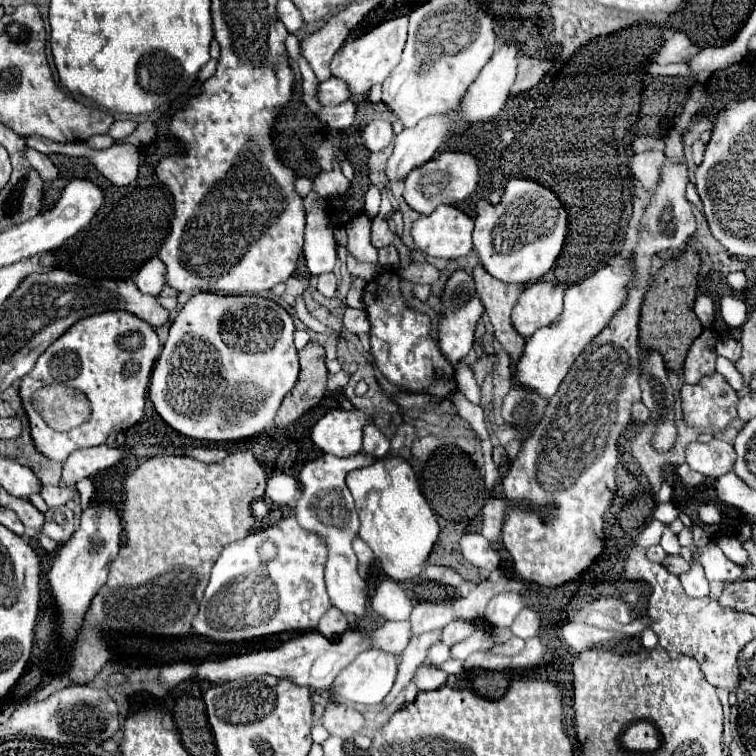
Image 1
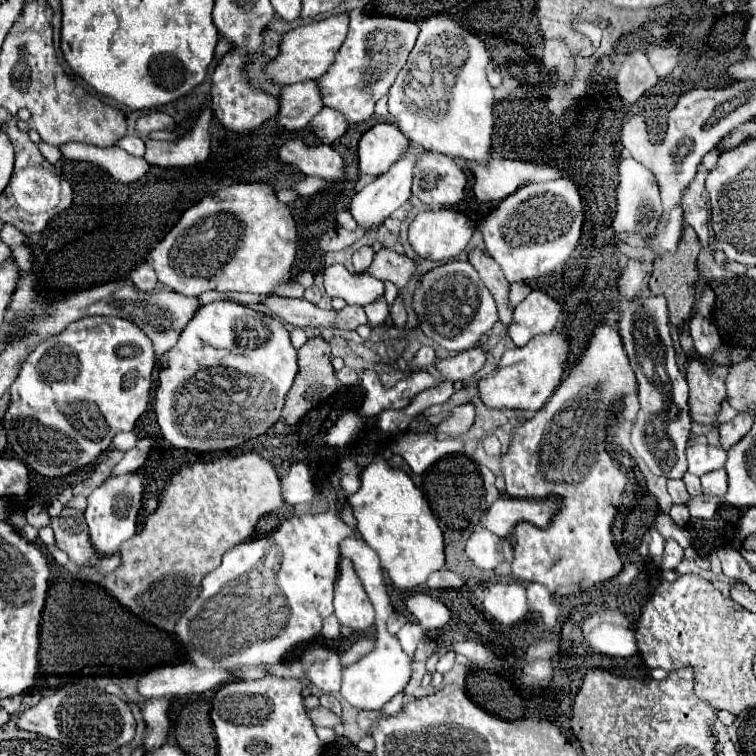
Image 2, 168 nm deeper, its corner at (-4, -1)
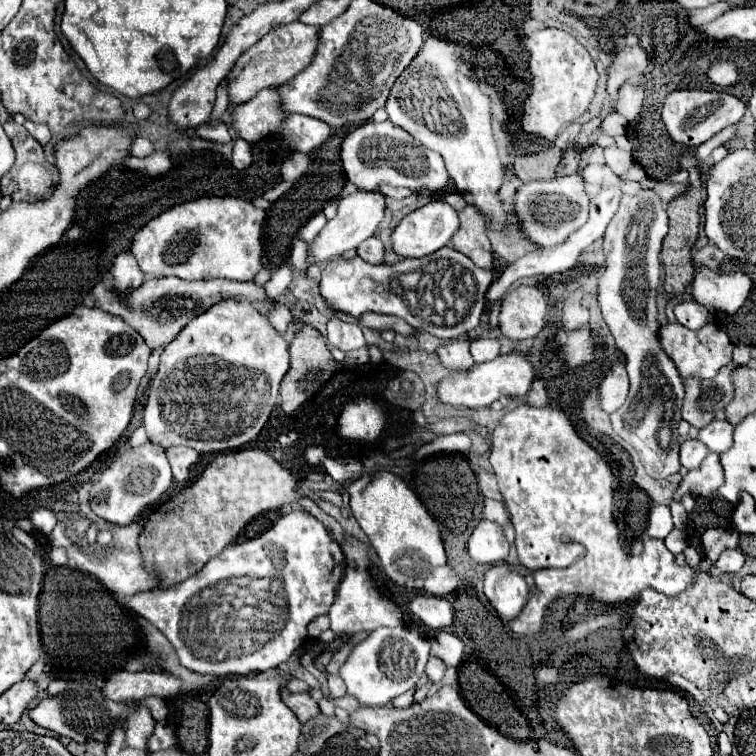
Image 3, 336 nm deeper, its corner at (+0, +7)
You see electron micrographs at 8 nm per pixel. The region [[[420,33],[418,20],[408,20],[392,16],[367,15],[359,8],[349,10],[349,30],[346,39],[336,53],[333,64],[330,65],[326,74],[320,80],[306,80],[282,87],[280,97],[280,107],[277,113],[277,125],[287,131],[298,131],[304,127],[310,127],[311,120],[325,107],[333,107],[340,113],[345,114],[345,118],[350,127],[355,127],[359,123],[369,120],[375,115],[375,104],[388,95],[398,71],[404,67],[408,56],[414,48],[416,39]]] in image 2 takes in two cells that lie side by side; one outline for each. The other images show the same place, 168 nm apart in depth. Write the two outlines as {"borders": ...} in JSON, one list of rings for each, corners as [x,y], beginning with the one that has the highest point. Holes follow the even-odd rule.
{"borders":[[[[359,8],[349,10],[349,30],[346,39],[336,53],[333,64],[330,65],[326,74],[318,81],[320,93],[323,97],[324,107],[333,107],[345,118],[350,127],[369,120],[375,115],[375,104],[388,95],[398,71],[404,67],[408,56],[414,48],[416,39],[420,33],[418,20],[408,20],[392,16],[367,15]]],[[[306,80],[285,85],[280,93],[277,125],[287,131],[298,131],[310,127],[311,120],[324,107],[318,81]]]]}

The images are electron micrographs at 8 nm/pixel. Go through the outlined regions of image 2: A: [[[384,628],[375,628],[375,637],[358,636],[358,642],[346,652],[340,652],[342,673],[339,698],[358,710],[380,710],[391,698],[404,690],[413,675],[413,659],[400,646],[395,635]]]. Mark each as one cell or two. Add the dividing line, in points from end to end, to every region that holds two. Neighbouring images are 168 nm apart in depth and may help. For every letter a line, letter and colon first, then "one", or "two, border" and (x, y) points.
A: two, border (375, 636), (376, 642), (372, 649), (359, 659), (343, 667)

